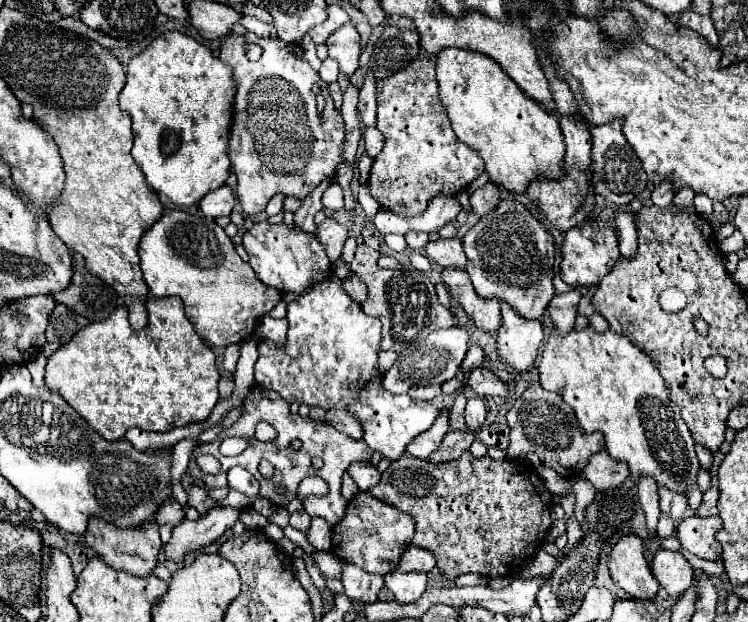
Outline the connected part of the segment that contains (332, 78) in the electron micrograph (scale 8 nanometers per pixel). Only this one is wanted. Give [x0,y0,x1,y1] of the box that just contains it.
[320,58,340,82]

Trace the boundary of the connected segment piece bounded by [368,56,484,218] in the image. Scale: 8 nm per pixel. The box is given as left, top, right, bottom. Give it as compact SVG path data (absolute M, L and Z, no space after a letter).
M426 56L408 68L378 82L376 128L386 138L382 152L372 164L368 186L382 208L398 216L418 216L428 200L438 194L458 194L484 172L482 158L474 148L456 138L438 98L434 62Z

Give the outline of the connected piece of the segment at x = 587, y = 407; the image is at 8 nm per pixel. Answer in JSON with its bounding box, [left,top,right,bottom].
[538,328,700,494]

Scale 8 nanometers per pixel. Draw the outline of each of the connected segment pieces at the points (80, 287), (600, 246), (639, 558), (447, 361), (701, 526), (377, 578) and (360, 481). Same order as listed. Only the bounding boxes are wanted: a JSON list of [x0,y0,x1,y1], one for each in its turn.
[[54,254,118,322],[560,220,620,288],[608,532,660,600],[382,326,470,394],[676,516,722,560],[342,564,384,604],[350,462,380,490]]

